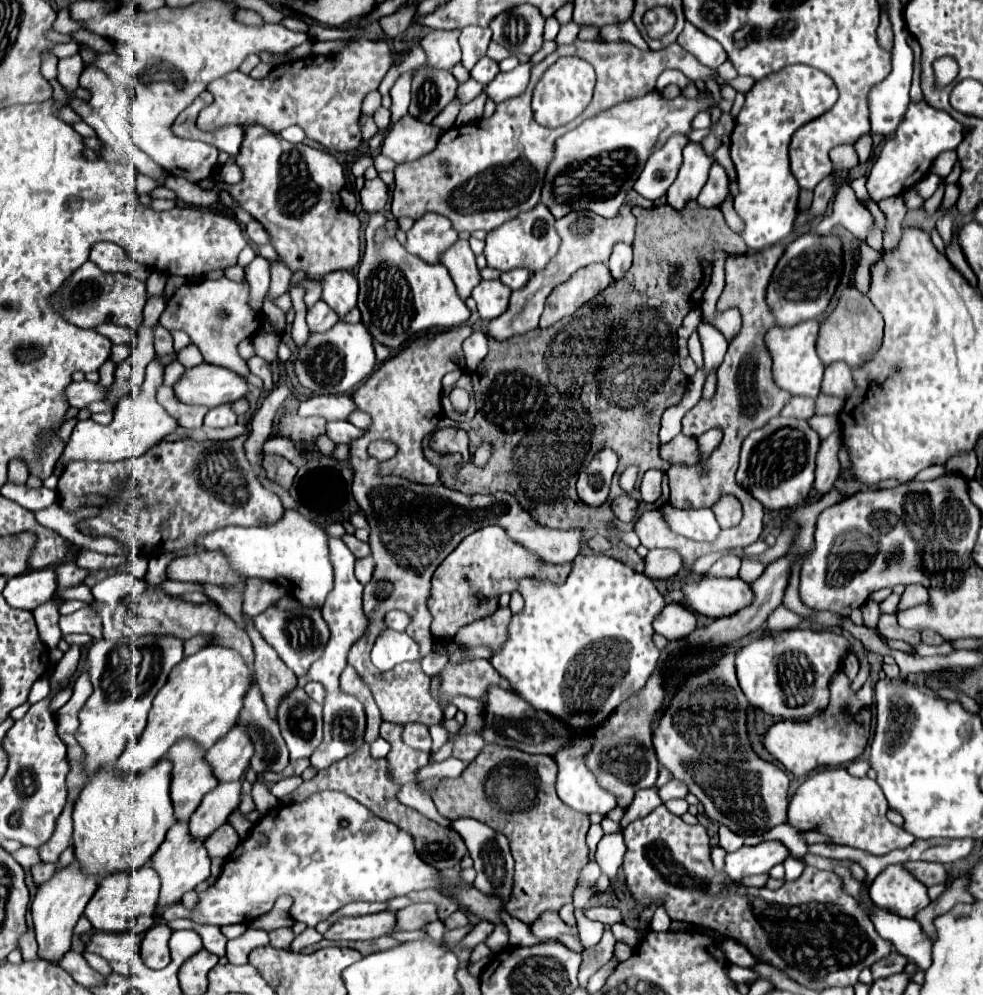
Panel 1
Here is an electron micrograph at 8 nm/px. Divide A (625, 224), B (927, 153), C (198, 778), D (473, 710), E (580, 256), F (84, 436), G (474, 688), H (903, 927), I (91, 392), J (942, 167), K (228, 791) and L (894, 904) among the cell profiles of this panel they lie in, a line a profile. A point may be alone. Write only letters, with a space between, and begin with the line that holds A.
A E
B
C
D
F
G
H
I
J
K
L

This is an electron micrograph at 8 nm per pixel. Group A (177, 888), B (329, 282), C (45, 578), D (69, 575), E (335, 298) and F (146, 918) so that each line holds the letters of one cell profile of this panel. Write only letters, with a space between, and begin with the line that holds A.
A
B E
C
D
F

